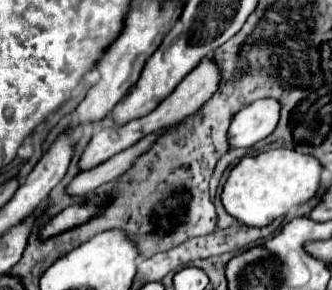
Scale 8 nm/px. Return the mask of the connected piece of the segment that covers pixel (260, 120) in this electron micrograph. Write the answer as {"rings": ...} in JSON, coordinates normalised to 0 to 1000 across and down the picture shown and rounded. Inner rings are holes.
{"rings":[[[798,338],[750,359],[696,414],[684,490],[696,510],[750,510],[810,469],[840,414],[840,352]]]}

